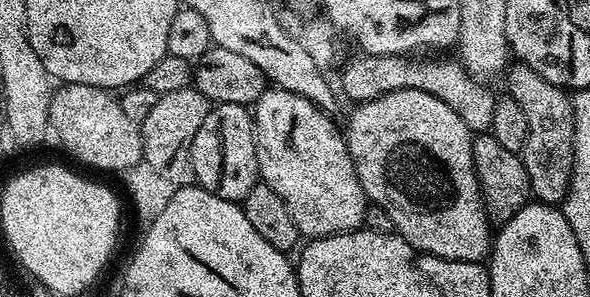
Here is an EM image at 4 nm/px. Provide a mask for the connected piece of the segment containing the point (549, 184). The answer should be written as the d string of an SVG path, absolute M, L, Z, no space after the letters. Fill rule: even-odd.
M517 67L509 69L508 92L524 106L528 118L528 142L521 158L530 175L530 191L535 201L558 206L566 199L574 173L574 101L567 89L540 78L531 68Z

